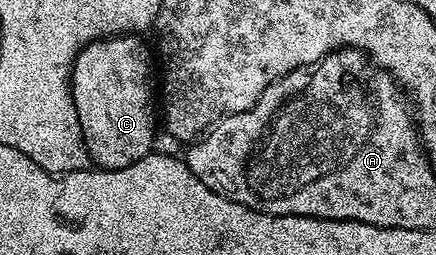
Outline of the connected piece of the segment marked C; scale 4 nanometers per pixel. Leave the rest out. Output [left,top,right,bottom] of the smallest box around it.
[70,33,156,171]

